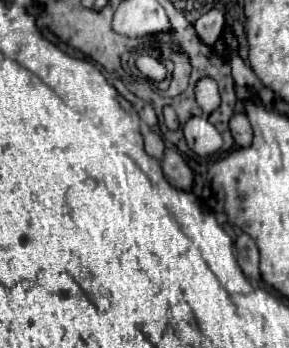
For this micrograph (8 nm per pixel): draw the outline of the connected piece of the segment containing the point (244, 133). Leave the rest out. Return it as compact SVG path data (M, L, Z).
M235 113L229 121L229 129L231 129L231 135L235 139L235 143L239 147L247 147L251 145L251 137L253 137L253 131L251 131L251 125L245 117L245 113Z

